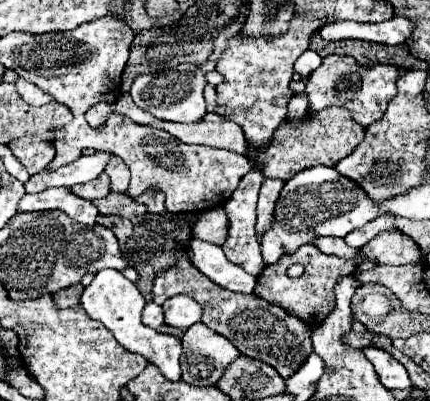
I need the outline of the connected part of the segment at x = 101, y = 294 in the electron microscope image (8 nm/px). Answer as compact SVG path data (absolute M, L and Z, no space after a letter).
M103 269L95 275L91 285L85 287L81 299L81 307L87 311L87 315L95 321L101 321L113 335L115 339L129 351L143 355L147 361L155 363L161 373L169 381L179 381L181 379L181 369L179 369L179 355L181 355L181 341L173 335L159 333L155 329L149 329L141 323L141 311L145 307L145 299L141 297L139 289L125 279L119 271L115 269Z

